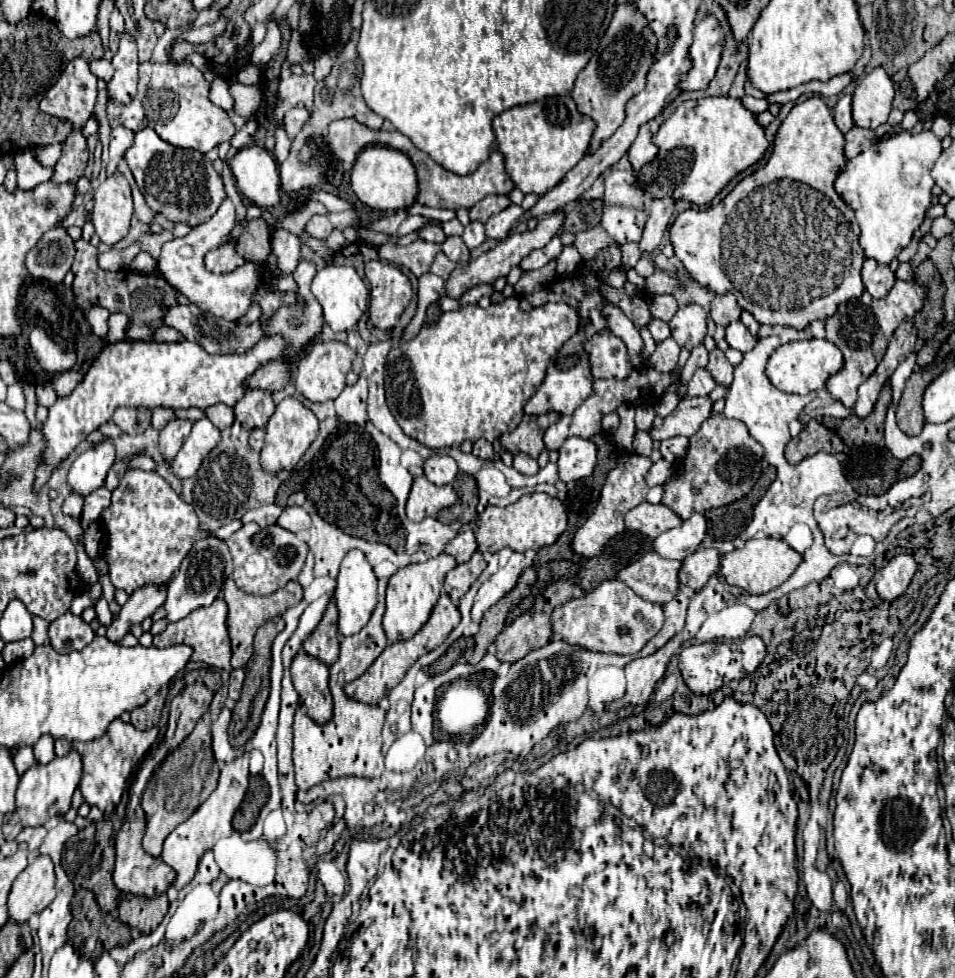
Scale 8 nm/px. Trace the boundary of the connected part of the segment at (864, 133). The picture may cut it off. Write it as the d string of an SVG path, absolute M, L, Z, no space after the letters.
M851 129L845 135L845 157L853 159L861 151L869 149L873 141L875 141L875 131L871 131L871 129Z

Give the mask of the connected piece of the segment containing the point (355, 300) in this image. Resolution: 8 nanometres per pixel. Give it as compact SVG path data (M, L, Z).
M339 265L323 267L313 277L311 293L319 301L319 305L323 309L325 323L333 331L351 331L367 309L367 287L365 287L363 279L357 275L357 271L353 267L339 267Z

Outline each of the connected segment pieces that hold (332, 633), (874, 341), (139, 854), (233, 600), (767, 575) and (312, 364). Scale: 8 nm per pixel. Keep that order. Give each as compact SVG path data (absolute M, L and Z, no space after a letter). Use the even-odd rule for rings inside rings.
M331 597L325 609L323 619L319 621L319 625L315 627L315 631L305 639L303 649L317 657L319 661L331 665L333 661L337 661L339 655L339 639L337 639L337 607L335 607L335 599Z
M897 279L895 285L891 287L891 291L887 293L887 297L873 299L865 291L861 297L841 303L837 307L837 313L825 321L827 339L841 349L843 359L845 359L843 369L839 373L835 373L833 377L829 377L827 391L837 401L841 401L847 409L851 409L857 399L857 387L875 371L877 363L883 359L889 339L891 339L893 331L897 329L897 325L905 319L911 319L923 307L923 301L925 301L925 287L921 287L913 281Z
M127 807L127 815L123 819L123 825L121 825L121 829L115 837L117 857L115 857L113 881L115 881L115 887L121 893L157 897L157 895L165 893L165 889L173 883L175 875L173 875L173 869L167 863L163 863L159 857L151 857L143 851L143 847L141 847L143 831L145 831L145 813L141 811L141 807Z
M233 579L225 581L223 599L225 599L227 607L229 607L227 631L229 631L229 639L231 639L231 651L233 651L233 657L231 657L233 669L247 665L247 661L249 661L249 657L253 653L253 635L255 635L257 627L261 623L265 623L267 619L271 619L275 615L281 615L287 607L295 605L295 597L287 589L279 589L275 593L271 593L271 595L251 595L251 593L245 593L245 591L237 589Z
M771 537L751 539L745 543L745 547L725 553L721 557L719 577L733 587L745 589L749 595L763 595L763 593L783 585L793 575L793 571L797 569L799 563L801 563L801 555L797 551L793 551L785 541L771 539Z
M321 341L321 343L313 345L311 351L307 353L307 357L299 363L293 383L295 383L297 391L311 403L323 403L329 399L337 399L337 395L345 387L345 375L351 369L351 361L353 361L353 351L345 343Z

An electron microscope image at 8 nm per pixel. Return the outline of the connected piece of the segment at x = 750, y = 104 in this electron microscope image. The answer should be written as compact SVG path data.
M749 95L741 97L741 103L751 113L761 113L761 111L765 111L769 107L769 103L765 99L755 99L755 97L749 97Z

